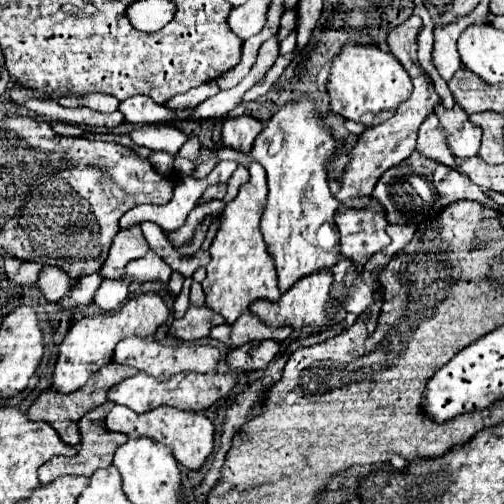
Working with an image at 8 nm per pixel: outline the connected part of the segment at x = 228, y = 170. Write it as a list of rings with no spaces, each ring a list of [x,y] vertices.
[[[221,162],[219,166],[215,166],[211,170],[211,174],[205,178],[205,182],[209,182],[209,184],[225,184],[231,178],[231,174],[235,172],[235,168],[237,168],[237,162]]]

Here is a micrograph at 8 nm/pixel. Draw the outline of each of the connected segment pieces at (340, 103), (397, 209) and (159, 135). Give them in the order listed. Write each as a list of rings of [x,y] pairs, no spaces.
[[[345,44],[341,54],[331,66],[327,78],[327,92],[331,98],[331,110],[347,120],[361,122],[367,128],[377,126],[393,116],[399,102],[411,94],[411,78],[405,68],[389,54],[375,46]]]
[[[415,150],[399,166],[389,168],[379,178],[373,196],[385,206],[391,224],[409,224],[415,228],[419,228],[419,224],[429,224],[433,218],[441,214],[443,208],[459,200],[477,200],[485,206],[493,206],[489,194],[483,192],[477,184],[473,184],[469,176],[423,156],[419,150]]]
[[[141,126],[135,128],[129,136],[137,146],[145,146],[149,150],[167,150],[173,154],[187,140],[187,136],[173,126]]]

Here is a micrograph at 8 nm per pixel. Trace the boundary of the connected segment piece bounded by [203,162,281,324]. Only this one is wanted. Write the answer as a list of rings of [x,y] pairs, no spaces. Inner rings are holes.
[[[259,162],[249,164],[249,182],[245,182],[239,188],[239,194],[233,202],[229,202],[221,214],[219,230],[213,238],[213,244],[209,248],[211,262],[207,264],[207,278],[203,280],[203,290],[207,296],[207,304],[225,316],[225,320],[231,324],[237,320],[253,300],[269,298],[277,300],[281,296],[277,286],[277,270],[275,260],[269,254],[265,240],[259,232],[259,220],[261,212],[265,208],[265,196],[267,196],[267,184],[265,184],[265,170]]]

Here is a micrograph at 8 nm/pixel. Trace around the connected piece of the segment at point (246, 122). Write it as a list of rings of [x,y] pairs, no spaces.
[[[251,116],[231,118],[223,124],[223,136],[221,136],[223,146],[233,148],[241,154],[249,154],[253,140],[261,132],[261,128],[263,128],[263,124]]]

